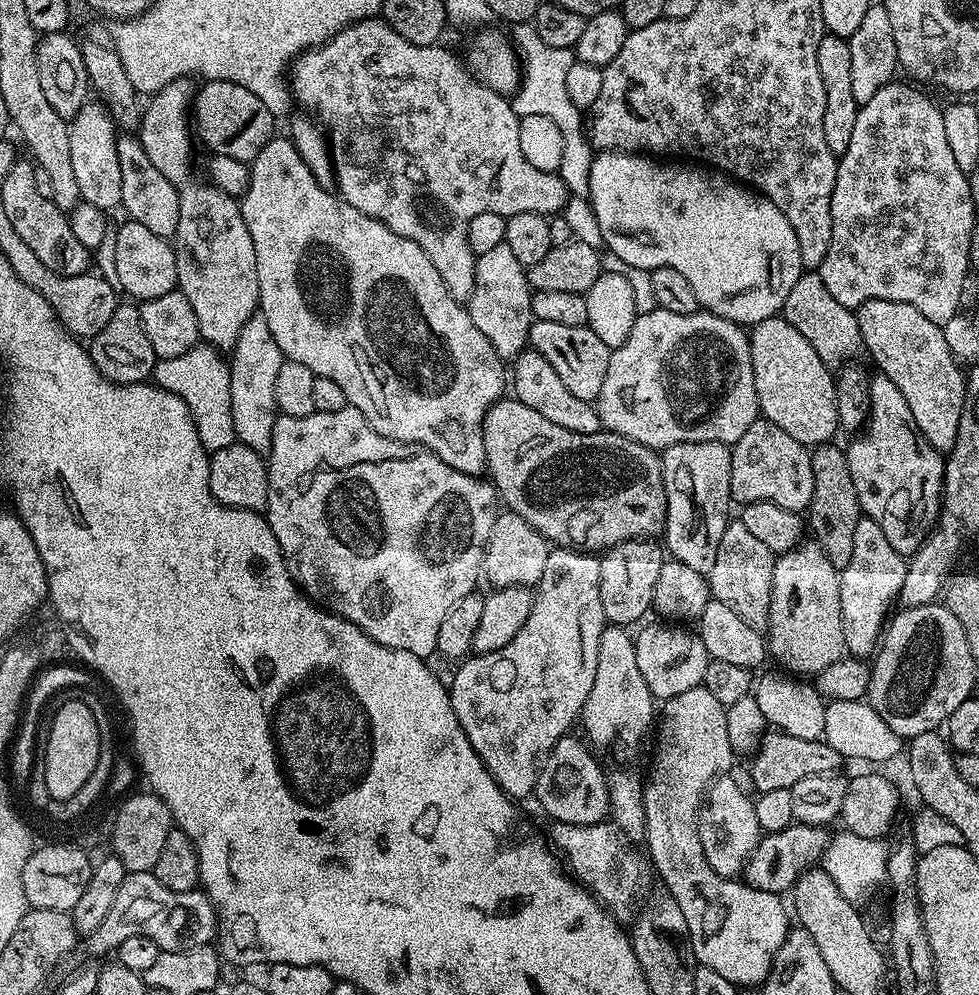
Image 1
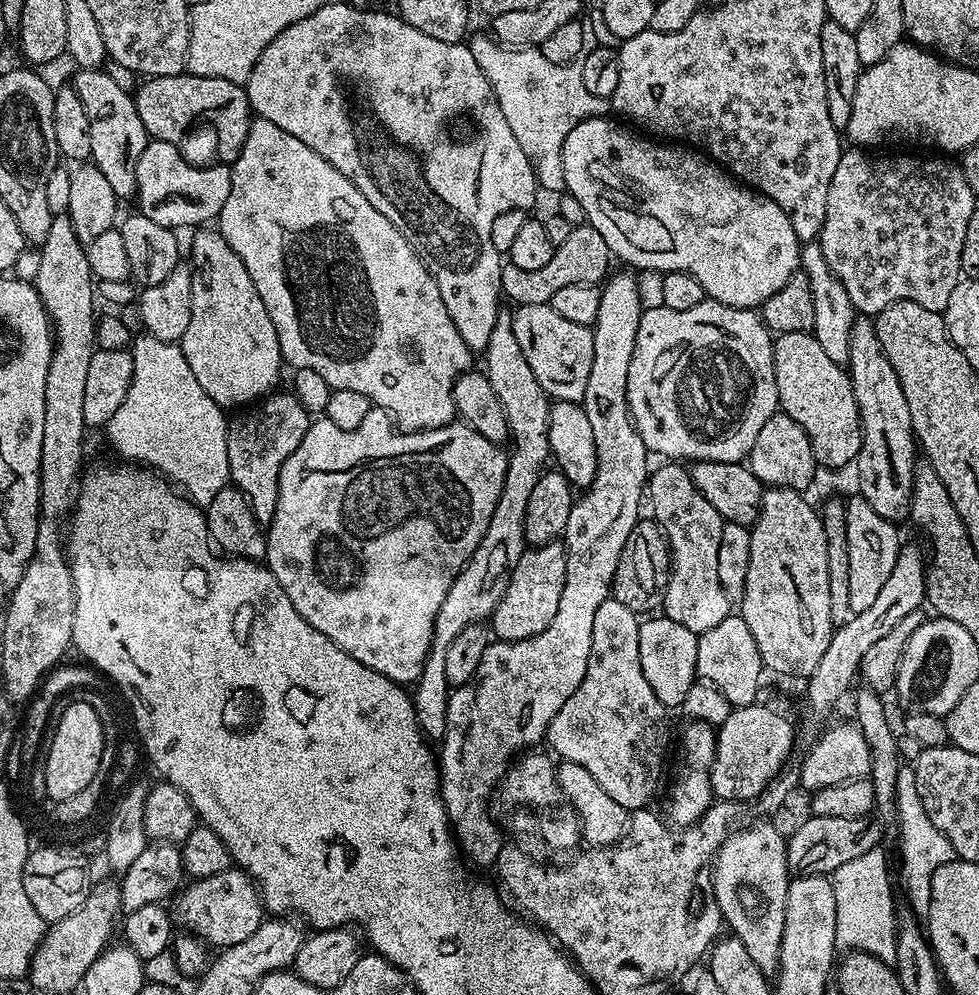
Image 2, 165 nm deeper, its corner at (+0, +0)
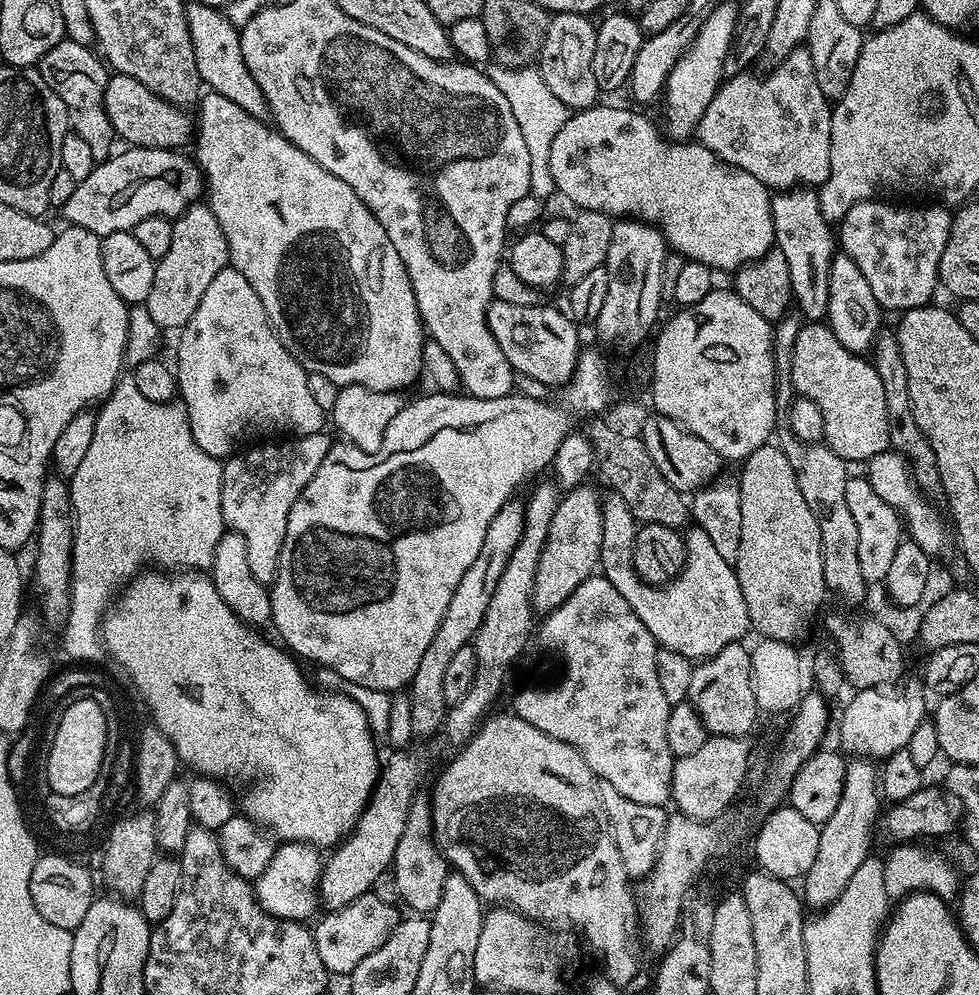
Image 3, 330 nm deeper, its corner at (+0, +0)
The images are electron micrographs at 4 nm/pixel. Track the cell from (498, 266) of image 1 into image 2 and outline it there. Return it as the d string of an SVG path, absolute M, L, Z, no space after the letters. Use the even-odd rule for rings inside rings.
M511 311L497 312L494 330L490 330L490 342L482 353L482 359L490 386L494 386L494 394L498 394L498 402L502 402L511 443L514 442L516 445L508 452L506 478L502 482L502 494L498 494L494 514L490 514L490 526L486 526L482 542L478 542L464 569L460 571L458 578L454 578L446 594L446 602L442 602L438 610L432 634L432 648L428 651L420 677L417 678L414 691L411 693L416 718L425 737L432 742L443 741L446 730L446 706L450 691L450 685L446 682L446 650L450 648L450 642L458 636L459 631L464 630L466 626L487 621L502 598L508 585L507 576L512 573L518 558L526 550L526 502L530 502L530 494L534 494L534 486L545 471L544 463L549 463L550 460L550 398L542 390L538 378L534 378L530 362L526 362L526 354L522 354L522 346L518 346L518 338L514 338Z

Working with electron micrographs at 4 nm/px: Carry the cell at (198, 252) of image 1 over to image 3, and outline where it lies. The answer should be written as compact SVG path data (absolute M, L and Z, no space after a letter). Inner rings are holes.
M229 266L218 274L214 274L214 282L210 282L206 294L202 294L202 302L198 302L198 310L194 310L194 318L190 318L190 322L186 322L186 326L179 333L179 336L180 345L176 348L176 364L174 363L178 396L187 411L190 430L194 434L194 442L198 442L198 446L206 454L217 458L227 458L237 451L238 445L236 443L239 440L248 440L251 436L268 438L271 437L268 436L271 432L284 432L280 434L287 434L289 437L295 438L306 434L314 434L325 427L326 409L318 406L318 402L314 402L314 398L310 394L308 371L288 353L284 343L276 337L272 323L269 322L266 310L262 306L262 298L258 298L258 294L254 294L254 286L250 286L250 282L246 282L246 278L242 278L242 274L238 269Z

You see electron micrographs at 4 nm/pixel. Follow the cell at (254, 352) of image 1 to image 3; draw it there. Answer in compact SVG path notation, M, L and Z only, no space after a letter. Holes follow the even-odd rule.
M321 430L314 434L306 434L295 438L284 438L281 444L260 442L257 448L237 451L223 461L224 481L222 482L222 518L231 531L242 534L246 538L246 558L250 562L250 574L258 578L262 585L271 585L276 578L278 558L282 554L282 542L286 538L286 522L290 514L290 506L298 502L298 494L306 490L306 482L314 478L314 470L322 464L322 458L331 450L333 437L327 436L327 431Z

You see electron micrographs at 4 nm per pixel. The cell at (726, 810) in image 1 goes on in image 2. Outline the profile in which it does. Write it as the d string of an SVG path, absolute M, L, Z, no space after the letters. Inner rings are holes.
M771 822L739 828L729 831L716 855L716 865L712 868L714 894L723 923L732 927L729 928L731 935L746 946L754 966L758 966L764 976L772 978L780 969L782 930L786 930L786 894L790 879L788 846L786 838Z

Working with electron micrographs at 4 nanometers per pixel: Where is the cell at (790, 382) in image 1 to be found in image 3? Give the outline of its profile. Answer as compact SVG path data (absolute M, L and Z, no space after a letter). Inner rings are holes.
M808 322L798 330L788 379L796 396L805 396L822 410L823 443L846 462L867 462L889 451L890 422L886 418L886 394L871 359L848 352L824 322Z

